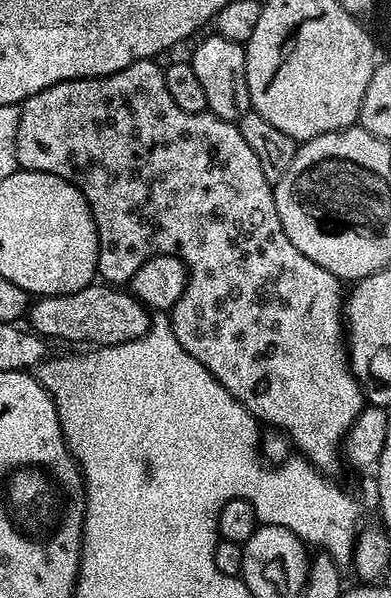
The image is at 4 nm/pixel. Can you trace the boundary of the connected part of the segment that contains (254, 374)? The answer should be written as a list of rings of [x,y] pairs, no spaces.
[[[153,60],[132,62],[130,66],[114,74],[105,74],[101,78],[72,78],[70,82],[60,82],[26,98],[19,106],[21,123],[17,129],[17,165],[23,170],[54,174],[72,182],[80,190],[97,225],[97,272],[106,283],[125,284],[121,282],[128,278],[130,281],[144,262],[160,254],[172,254],[180,259],[187,267],[187,281],[183,296],[171,311],[171,329],[177,342],[183,344],[186,352],[195,356],[195,360],[199,360],[199,364],[203,364],[203,368],[211,372],[213,379],[237,403],[244,406],[258,423],[265,425],[266,422],[269,428],[284,432],[290,443],[296,449],[298,446],[306,454],[304,457],[318,471],[333,470],[337,466],[337,458],[339,462],[345,435],[367,405],[362,383],[351,369],[347,342],[343,337],[342,279],[327,272],[327,268],[315,264],[315,260],[303,256],[303,252],[299,252],[299,248],[291,244],[275,208],[274,187],[259,164],[259,156],[255,156],[255,152],[251,152],[251,144],[243,140],[240,129],[234,123],[224,122],[222,118],[208,112],[183,112],[183,108],[179,108],[179,104],[171,100],[164,69],[160,65],[157,67],[157,64]]]

